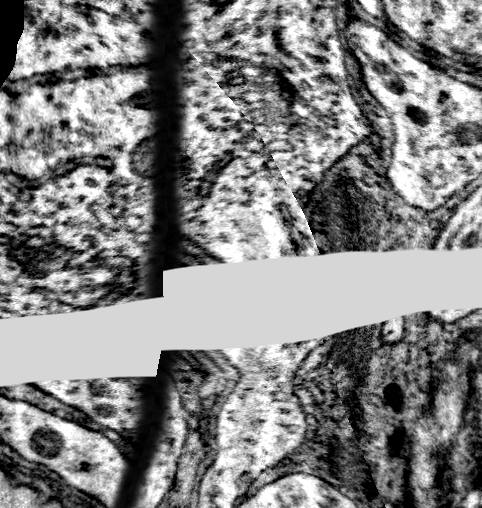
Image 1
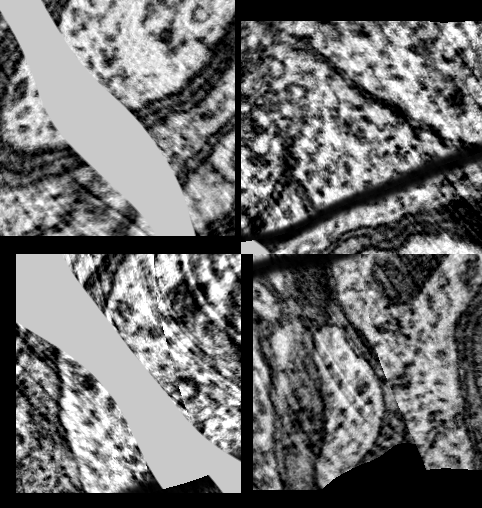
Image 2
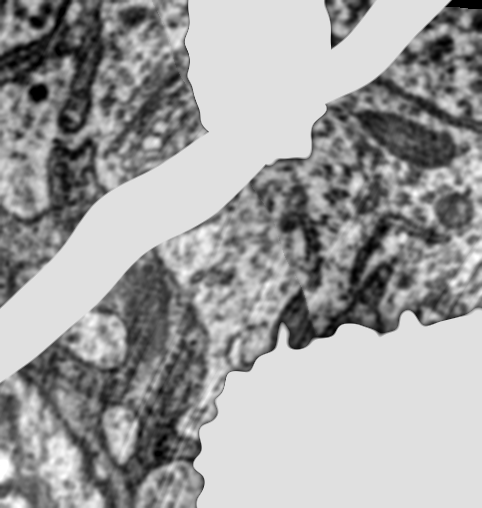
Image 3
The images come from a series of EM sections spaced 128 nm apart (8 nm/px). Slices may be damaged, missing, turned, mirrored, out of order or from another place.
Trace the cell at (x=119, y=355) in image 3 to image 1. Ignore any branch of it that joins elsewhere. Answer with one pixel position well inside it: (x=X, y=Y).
(x=394, y=330)

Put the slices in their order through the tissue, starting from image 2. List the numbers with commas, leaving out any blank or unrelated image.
2, 3, 1

